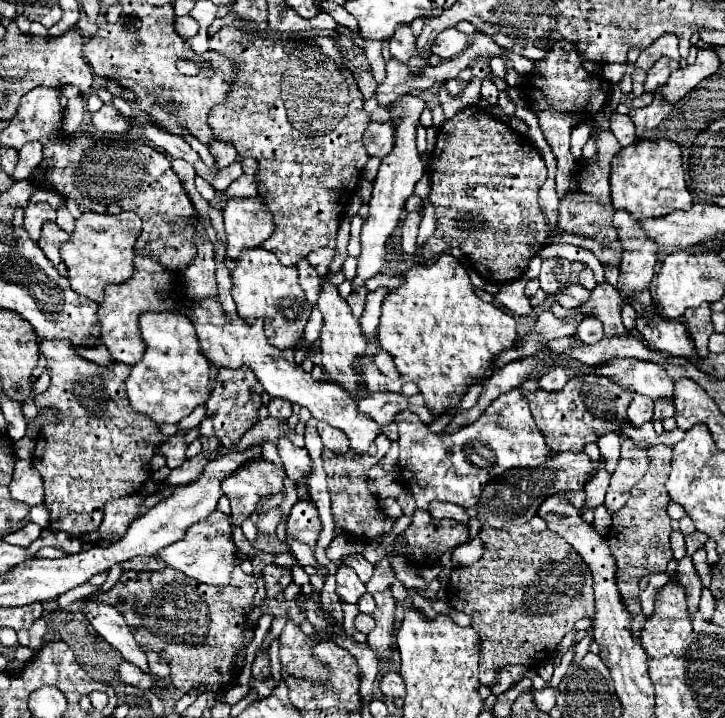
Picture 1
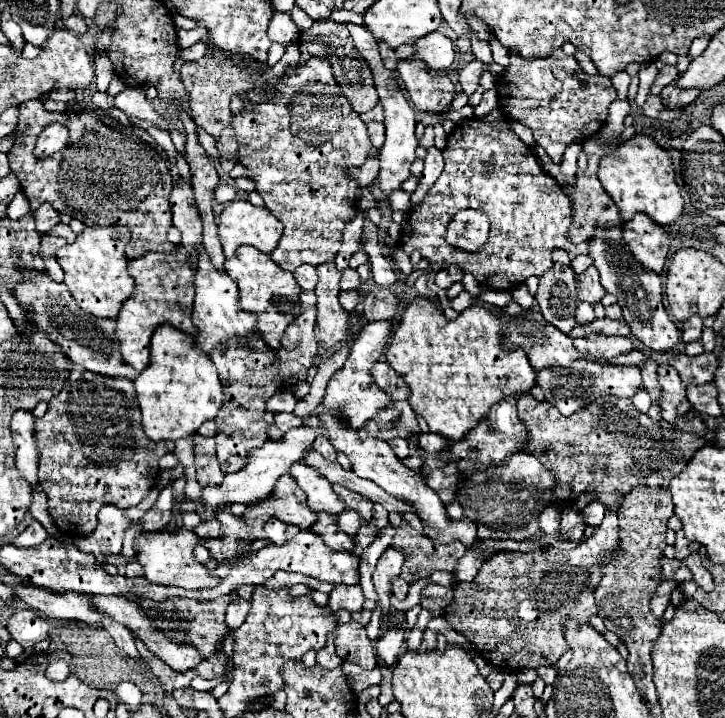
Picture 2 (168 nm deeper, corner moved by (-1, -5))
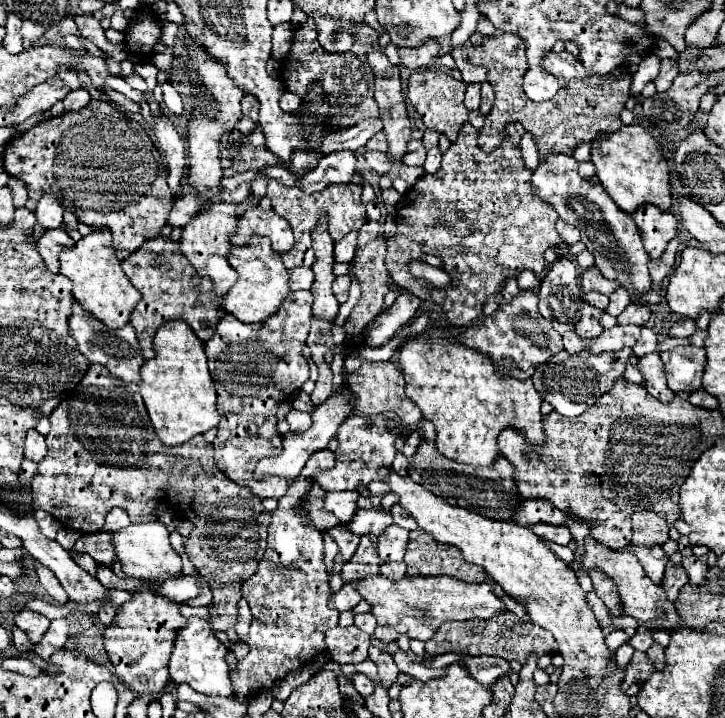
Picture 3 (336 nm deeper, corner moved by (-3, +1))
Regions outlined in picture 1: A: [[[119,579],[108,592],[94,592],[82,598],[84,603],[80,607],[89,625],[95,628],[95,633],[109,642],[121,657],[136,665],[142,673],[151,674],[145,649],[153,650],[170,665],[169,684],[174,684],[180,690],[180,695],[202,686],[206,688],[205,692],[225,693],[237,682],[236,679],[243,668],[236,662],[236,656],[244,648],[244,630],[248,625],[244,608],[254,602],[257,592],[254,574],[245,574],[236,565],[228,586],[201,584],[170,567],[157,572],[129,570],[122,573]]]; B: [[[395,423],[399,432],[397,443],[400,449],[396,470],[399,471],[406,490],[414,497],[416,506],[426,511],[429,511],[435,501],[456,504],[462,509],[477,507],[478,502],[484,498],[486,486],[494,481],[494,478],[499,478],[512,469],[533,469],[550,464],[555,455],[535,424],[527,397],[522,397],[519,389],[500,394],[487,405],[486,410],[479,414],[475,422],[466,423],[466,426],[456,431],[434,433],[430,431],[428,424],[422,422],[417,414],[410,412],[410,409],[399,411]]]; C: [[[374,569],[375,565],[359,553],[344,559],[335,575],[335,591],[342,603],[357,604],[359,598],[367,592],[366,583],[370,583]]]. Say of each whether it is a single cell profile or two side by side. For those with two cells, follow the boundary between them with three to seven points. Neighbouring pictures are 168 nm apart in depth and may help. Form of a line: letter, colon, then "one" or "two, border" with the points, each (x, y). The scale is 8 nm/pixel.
A: two, border (84, 602), (90, 600), (99, 604), (111, 605), (122, 616), (133, 637), (144, 649)
B: one
C: two, border (344, 562), (353, 571), (365, 583)

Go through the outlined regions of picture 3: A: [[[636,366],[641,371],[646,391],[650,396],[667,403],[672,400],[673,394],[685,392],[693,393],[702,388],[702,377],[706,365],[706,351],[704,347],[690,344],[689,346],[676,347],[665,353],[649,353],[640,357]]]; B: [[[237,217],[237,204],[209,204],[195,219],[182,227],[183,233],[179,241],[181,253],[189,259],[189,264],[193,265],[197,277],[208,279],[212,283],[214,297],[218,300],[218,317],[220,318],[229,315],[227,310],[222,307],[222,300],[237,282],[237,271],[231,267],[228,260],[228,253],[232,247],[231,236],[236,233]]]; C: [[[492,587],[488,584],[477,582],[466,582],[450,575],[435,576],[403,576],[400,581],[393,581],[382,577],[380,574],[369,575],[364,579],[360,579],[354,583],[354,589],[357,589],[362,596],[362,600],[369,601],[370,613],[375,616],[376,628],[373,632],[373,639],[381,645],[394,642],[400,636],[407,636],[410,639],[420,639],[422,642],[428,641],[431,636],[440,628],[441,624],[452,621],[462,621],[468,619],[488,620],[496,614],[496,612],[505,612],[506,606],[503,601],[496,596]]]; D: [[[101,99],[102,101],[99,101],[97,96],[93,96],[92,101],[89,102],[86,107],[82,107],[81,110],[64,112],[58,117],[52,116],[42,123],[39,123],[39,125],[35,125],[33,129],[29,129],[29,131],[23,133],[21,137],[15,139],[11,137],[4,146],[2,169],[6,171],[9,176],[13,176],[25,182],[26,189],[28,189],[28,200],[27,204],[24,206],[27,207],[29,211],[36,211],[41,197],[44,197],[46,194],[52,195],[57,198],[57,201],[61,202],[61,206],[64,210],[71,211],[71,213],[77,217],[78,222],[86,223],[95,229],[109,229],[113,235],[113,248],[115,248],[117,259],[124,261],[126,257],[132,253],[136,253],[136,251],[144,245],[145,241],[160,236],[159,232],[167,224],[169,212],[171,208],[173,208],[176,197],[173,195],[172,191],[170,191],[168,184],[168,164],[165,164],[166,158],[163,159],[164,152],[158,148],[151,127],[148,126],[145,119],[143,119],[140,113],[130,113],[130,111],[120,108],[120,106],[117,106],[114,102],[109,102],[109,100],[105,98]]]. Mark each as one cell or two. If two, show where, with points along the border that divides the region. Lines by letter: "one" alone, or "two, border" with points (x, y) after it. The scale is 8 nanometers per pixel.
A: two, border (660, 354), (660, 359), (664, 364), (666, 383), (674, 393)
B: one
C: one
D: one

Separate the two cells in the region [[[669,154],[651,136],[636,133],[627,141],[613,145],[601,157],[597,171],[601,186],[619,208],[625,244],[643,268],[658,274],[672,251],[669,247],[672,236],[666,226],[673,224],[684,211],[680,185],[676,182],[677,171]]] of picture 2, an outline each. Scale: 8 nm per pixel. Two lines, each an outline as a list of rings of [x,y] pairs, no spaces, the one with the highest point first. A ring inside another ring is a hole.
[[[636,133],[635,136],[612,146],[601,157],[597,177],[601,186],[619,208],[622,222],[629,221],[637,213],[645,213],[666,227],[673,224],[684,211],[684,200],[680,185],[676,182],[677,171],[672,157],[651,136]]]
[[[637,213],[629,221],[622,222],[623,240],[643,268],[661,274],[667,255],[672,251],[666,227],[655,223],[649,215]]]

